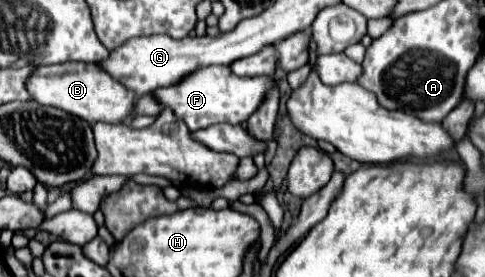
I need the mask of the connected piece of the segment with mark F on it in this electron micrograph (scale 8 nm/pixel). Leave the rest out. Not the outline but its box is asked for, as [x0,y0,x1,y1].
[151,65,271,131]

